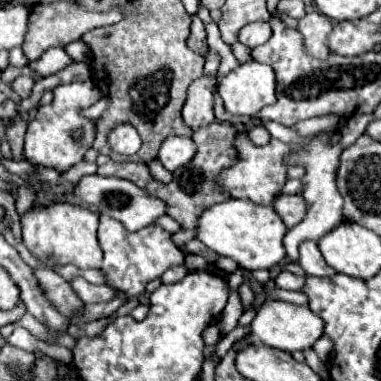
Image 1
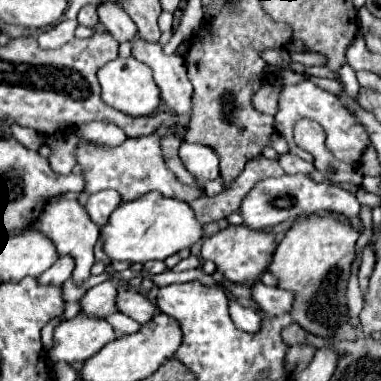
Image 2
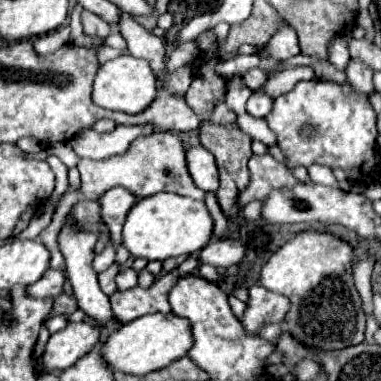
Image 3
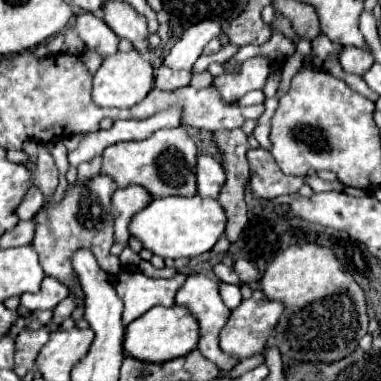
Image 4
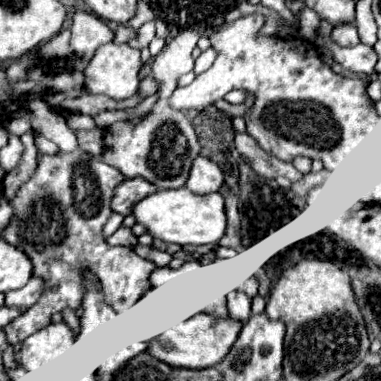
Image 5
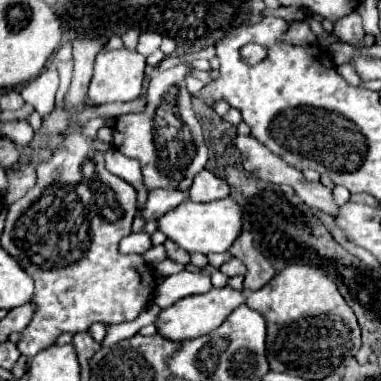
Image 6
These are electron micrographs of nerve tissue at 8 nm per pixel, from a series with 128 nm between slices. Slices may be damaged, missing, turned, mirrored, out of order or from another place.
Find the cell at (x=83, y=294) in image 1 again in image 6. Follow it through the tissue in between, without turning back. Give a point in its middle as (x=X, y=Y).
(x=234, y=355)

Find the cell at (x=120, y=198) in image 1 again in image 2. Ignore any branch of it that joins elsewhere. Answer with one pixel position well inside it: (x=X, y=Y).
(x=273, y=201)

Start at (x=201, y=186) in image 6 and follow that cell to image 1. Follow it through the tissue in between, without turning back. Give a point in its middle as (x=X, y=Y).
(x=177, y=151)

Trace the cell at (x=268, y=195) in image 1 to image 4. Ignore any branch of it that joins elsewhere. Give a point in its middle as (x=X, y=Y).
(x=164, y=164)

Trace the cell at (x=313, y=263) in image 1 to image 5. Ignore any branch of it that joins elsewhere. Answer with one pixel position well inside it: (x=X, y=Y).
(x=30, y=295)

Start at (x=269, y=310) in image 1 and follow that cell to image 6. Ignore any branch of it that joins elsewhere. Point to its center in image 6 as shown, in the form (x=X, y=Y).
(x=54, y=374)

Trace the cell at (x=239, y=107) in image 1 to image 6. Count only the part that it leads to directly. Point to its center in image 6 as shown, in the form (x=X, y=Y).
(x=119, y=75)

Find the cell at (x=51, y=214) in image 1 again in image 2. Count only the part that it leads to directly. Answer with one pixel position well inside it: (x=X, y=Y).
(x=314, y=261)

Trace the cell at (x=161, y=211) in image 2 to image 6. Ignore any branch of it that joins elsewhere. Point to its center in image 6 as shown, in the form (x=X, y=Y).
(x=199, y=228)

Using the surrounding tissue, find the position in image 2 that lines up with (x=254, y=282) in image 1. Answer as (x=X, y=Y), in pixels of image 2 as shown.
(x=126, y=282)

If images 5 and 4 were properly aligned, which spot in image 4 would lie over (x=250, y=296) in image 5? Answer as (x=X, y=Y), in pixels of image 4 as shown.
(x=239, y=283)

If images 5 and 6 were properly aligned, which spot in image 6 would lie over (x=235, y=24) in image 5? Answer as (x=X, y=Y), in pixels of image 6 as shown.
(x=243, y=33)

